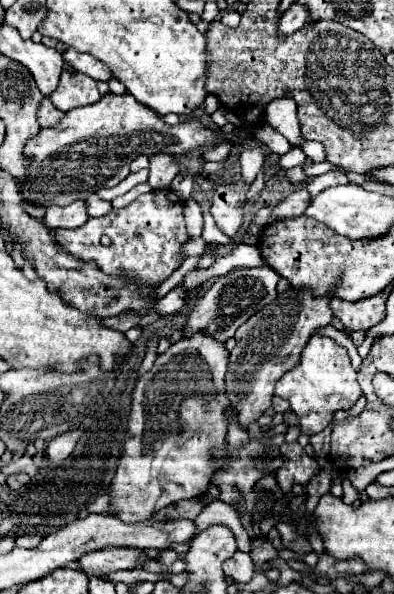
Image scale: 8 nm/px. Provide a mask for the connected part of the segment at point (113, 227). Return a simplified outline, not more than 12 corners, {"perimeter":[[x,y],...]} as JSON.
{"perimeter":[[170,189],[56,229],[74,257],[156,285],[188,241]]}

